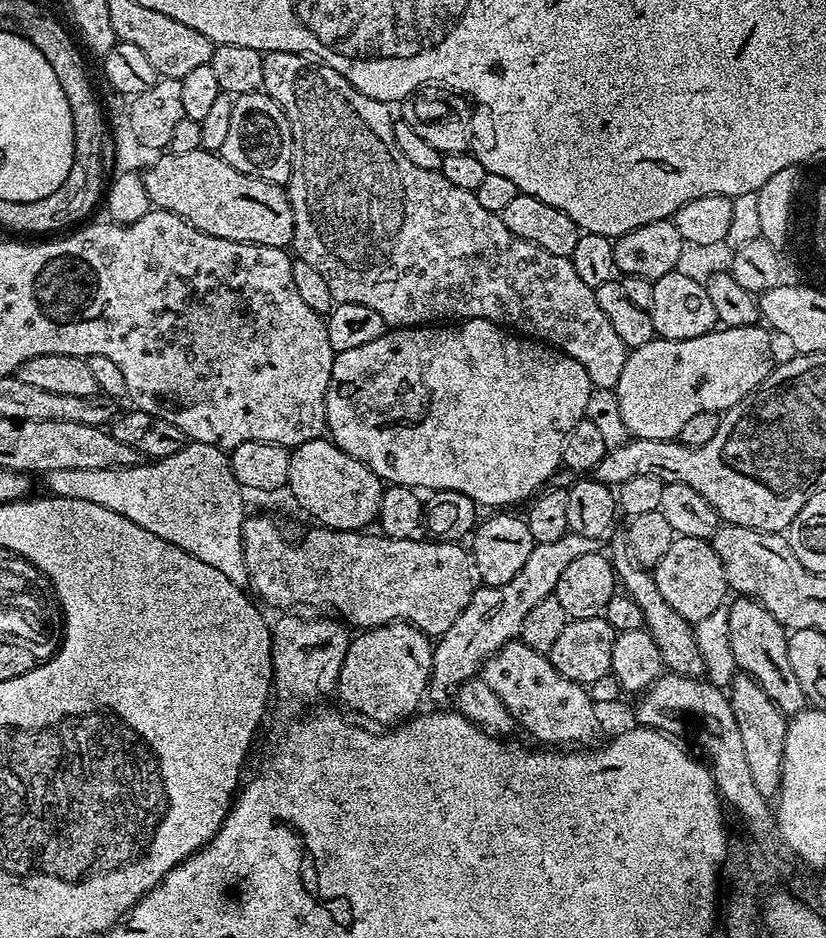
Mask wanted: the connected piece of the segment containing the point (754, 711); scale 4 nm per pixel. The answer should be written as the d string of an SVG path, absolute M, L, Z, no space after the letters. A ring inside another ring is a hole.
M736 674L730 685L730 699L732 709L734 710L734 719L738 721L738 730L742 733L742 746L746 753L746 763L750 766L750 775L754 777L754 786L758 786L758 794L769 798L775 797L774 794L780 788L780 775L786 772L786 753L790 748L788 739L788 721L789 717L774 702L766 696L766 690L758 686L745 674Z

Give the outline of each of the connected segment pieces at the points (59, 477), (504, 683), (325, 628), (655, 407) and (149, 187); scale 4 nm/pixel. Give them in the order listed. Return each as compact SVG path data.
M189 442L178 454L161 460L129 468L54 470L47 473L46 480L51 495L106 506L106 510L130 518L134 526L142 526L142 530L158 534L158 538L178 546L178 550L186 550L198 562L214 566L230 582L241 586L249 583L244 557L245 493L234 478L225 449Z
M517 638L509 642L509 644L503 644L494 655L489 658L482 666L482 679L486 682L486 686L490 686L490 690L494 690L494 694L498 694L498 698L502 698L502 706L506 706L506 710L510 710L510 714L516 719L517 725L521 729L525 728L530 735L536 740L541 740L541 745L544 746L588 746L592 739L596 736L596 731L600 728L600 720L596 717L597 705L593 703L589 696L589 689L585 685L574 682L570 678L566 678L562 674L558 674L556 667L548 661L547 655L538 650L534 650L530 646L526 646L524 641Z
M300 614L281 615L284 617L271 625L274 704L280 707L282 715L291 718L299 717L305 711L307 700L331 697L335 693L342 658L346 658L350 639L349 625L343 619L303 620L296 615Z
M760 324L724 328L685 340L655 339L631 349L614 389L620 420L637 440L676 440L694 414L723 414L746 398L774 367L773 333Z
M168 150L157 156L160 157L149 166L148 172L143 173L146 194L157 209L178 214L182 219L189 220L198 230L214 238L282 249L287 249L291 245L294 234L294 210L288 201L287 191L281 185L242 174L234 170L234 166L230 166L223 156L214 152L201 150L190 154L178 154Z

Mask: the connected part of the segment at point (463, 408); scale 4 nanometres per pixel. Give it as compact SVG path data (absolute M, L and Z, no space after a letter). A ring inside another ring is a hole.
M466 320L459 326L392 328L391 330L385 330L382 338L377 338L376 341L370 342L366 346L358 346L354 350L335 353L332 361L332 373L330 374L330 386L326 393L326 418L324 419L324 423L326 425L327 435L330 437L332 443L338 445L348 456L353 456L354 459L361 460L363 464L367 464L368 469L380 477L381 481L387 482L388 484L401 484L407 488L415 488L417 490L435 490L437 492L441 492L442 490L458 490L462 494L466 494L478 506L484 507L485 504L486 507L492 508L488 510L500 510L505 506L512 506L508 504L522 503L521 505L523 505L529 498L535 497L555 477L562 464L562 446L566 442L570 430L574 430L574 426L579 420L585 419L587 412L584 411L587 410L588 403L592 400L592 395L594 395L594 389L590 378L586 374L586 370L582 370L582 366L578 362L574 362L574 358L570 358L565 352L559 351L535 338L529 338L523 334L513 334L507 327L498 325L493 320Z

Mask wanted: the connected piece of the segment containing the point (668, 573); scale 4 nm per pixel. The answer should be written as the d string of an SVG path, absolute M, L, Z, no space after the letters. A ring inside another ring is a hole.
M676 536L670 550L666 550L666 554L662 554L656 563L654 575L662 598L666 598L666 602L670 602L670 606L674 606L674 610L678 610L678 614L694 626L725 607L724 595L730 592L728 579L709 541Z

